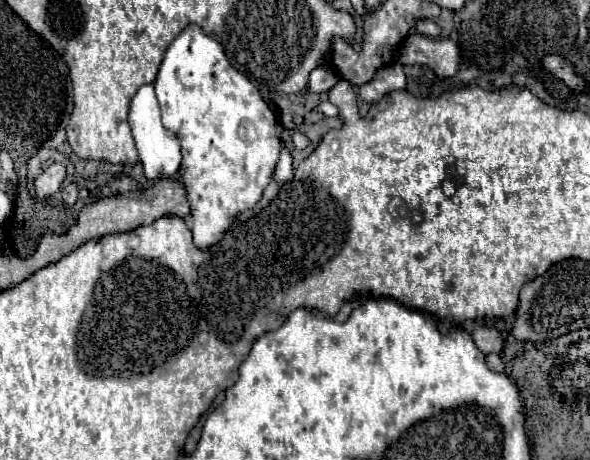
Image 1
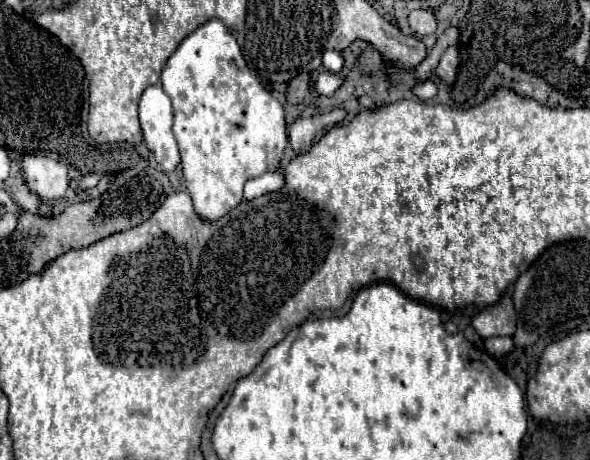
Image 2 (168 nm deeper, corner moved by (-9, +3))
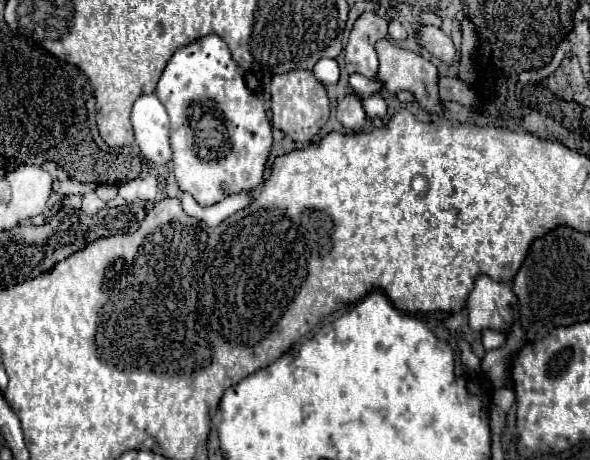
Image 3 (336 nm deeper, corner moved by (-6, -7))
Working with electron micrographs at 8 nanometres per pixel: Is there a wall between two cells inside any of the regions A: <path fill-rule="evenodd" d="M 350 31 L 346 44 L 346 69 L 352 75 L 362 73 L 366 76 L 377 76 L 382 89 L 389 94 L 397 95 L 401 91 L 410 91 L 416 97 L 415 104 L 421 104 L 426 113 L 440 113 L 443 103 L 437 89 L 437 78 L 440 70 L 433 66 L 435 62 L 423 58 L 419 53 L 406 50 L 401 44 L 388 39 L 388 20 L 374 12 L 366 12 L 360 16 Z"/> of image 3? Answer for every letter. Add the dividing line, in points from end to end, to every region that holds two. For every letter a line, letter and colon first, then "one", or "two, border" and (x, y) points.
A: two, border (387, 37), (381, 38), (373, 47), (377, 57), (377, 75)

